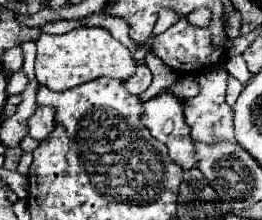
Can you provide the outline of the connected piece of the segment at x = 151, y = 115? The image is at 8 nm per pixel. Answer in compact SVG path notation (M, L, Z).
M162 94L144 102L142 124L152 132L152 136L164 142L170 150L170 158L184 170L196 166L198 158L194 154L194 140L190 138L190 126L184 122L182 104L170 94Z

